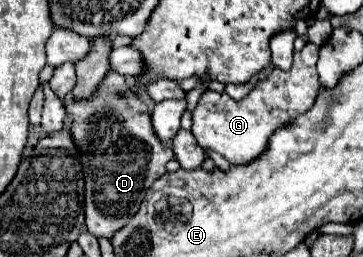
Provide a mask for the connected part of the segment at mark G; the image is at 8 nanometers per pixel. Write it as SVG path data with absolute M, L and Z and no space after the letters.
M305 44L301 52L293 54L293 66L289 72L273 68L271 74L259 80L255 88L241 100L233 100L225 92L207 90L193 110L191 132L197 138L199 146L221 154L233 166L243 166L259 158L267 150L269 138L277 128L293 122L297 116L305 114L313 106L321 88L315 72L317 58L319 46Z

